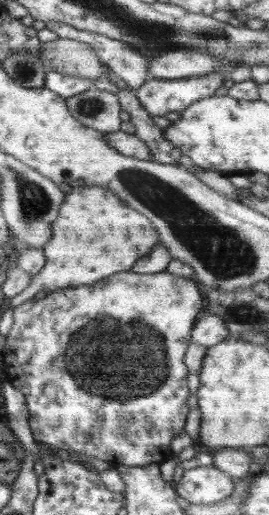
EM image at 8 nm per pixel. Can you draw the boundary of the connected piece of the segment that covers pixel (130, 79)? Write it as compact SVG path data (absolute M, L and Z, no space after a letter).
M47 21L45 27L57 33L59 38L71 38L82 44L91 45L102 63L119 75L132 90L137 90L146 83L149 60L127 43L100 33L75 29L61 21Z

